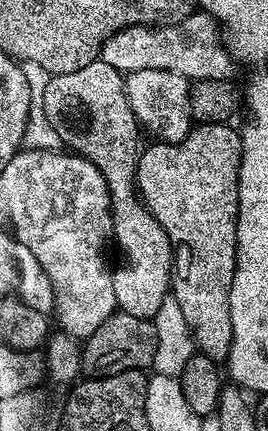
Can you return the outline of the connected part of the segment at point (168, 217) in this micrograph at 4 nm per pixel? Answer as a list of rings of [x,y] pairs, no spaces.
[[[201,123],[193,126],[192,132],[180,143],[153,142],[153,147],[145,146],[140,152],[140,160],[136,166],[136,185],[145,207],[152,212],[152,216],[160,222],[162,229],[170,237],[174,248],[174,262],[172,265],[171,298],[178,301],[182,309],[182,317],[186,317],[186,325],[190,325],[192,338],[195,339],[199,354],[217,361],[227,360],[232,344],[232,326],[230,325],[230,285],[234,281],[236,268],[236,218],[238,217],[238,181],[240,180],[240,131],[225,123]]]

